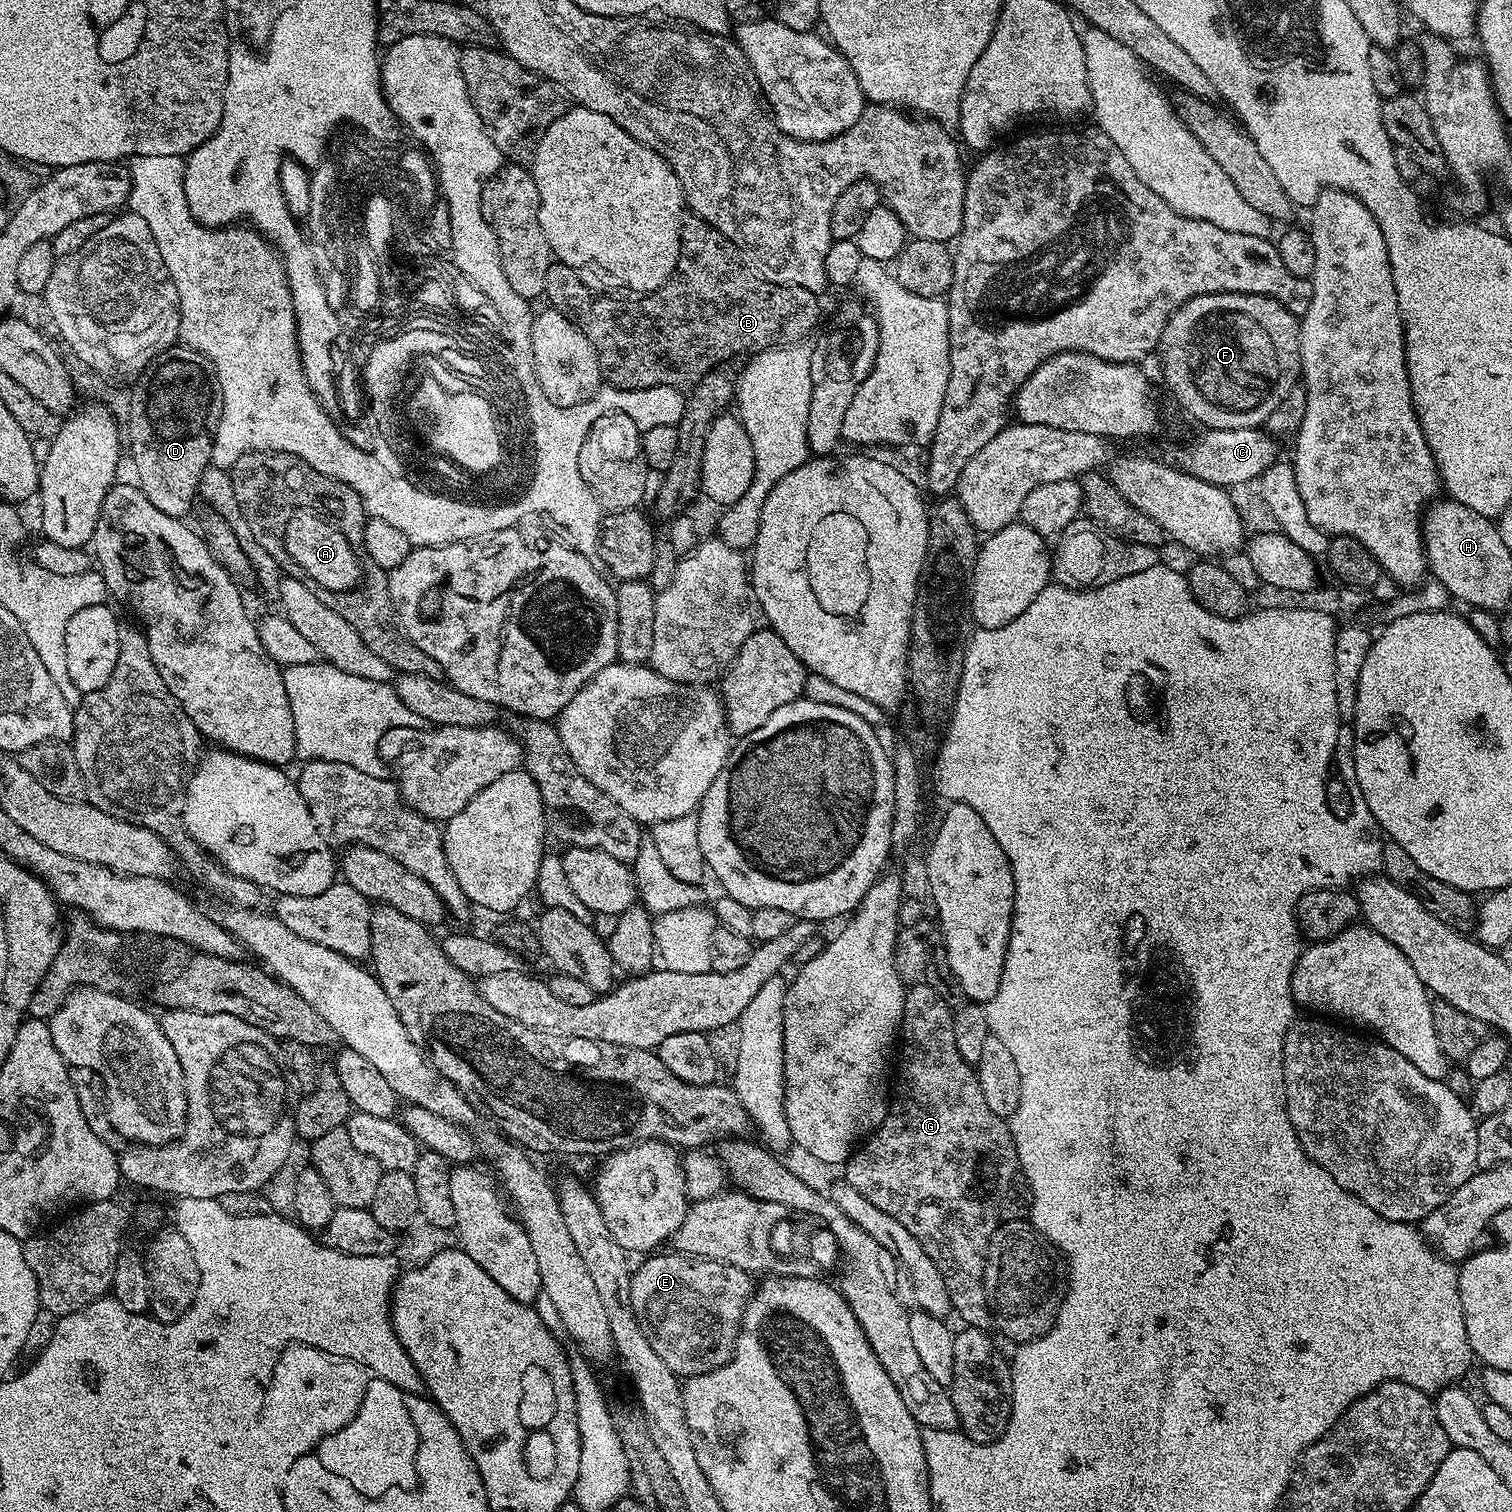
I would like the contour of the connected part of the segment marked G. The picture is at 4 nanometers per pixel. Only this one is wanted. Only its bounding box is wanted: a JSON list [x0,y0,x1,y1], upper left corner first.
[842,982,1030,1330]

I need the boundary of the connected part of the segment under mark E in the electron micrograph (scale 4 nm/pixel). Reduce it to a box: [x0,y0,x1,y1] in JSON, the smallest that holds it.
[630,1254,754,1378]

